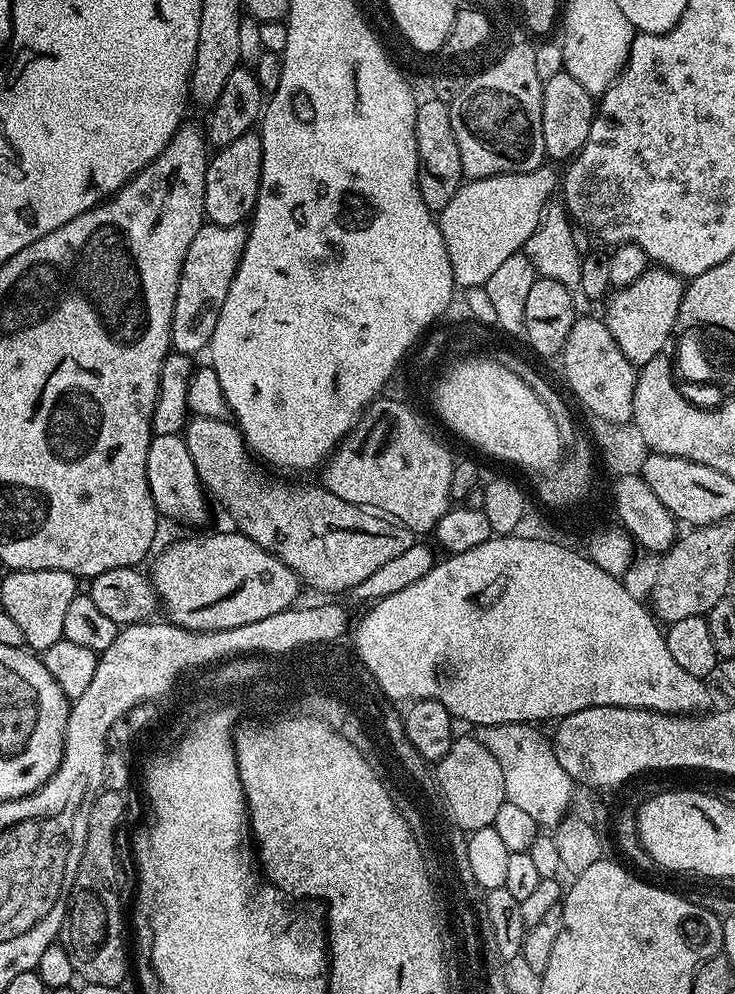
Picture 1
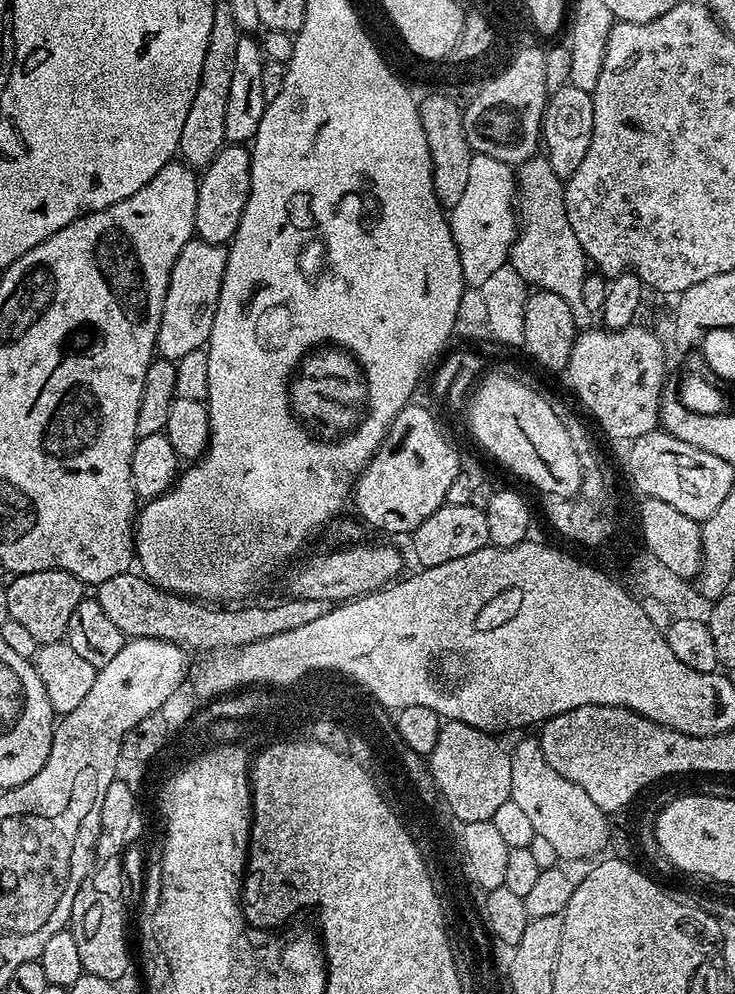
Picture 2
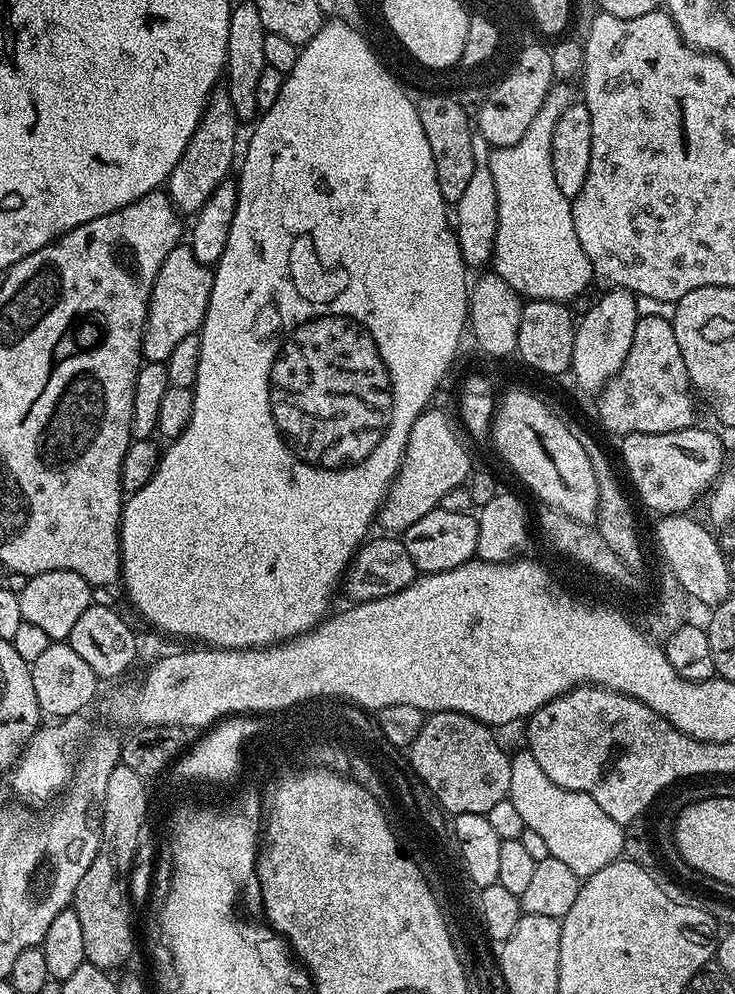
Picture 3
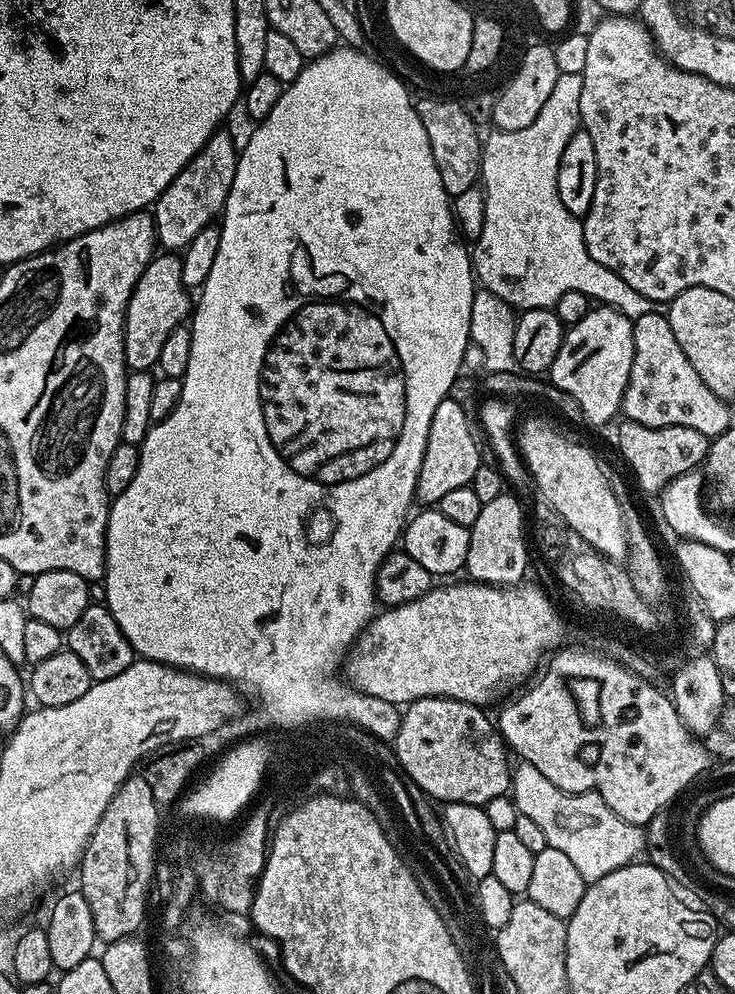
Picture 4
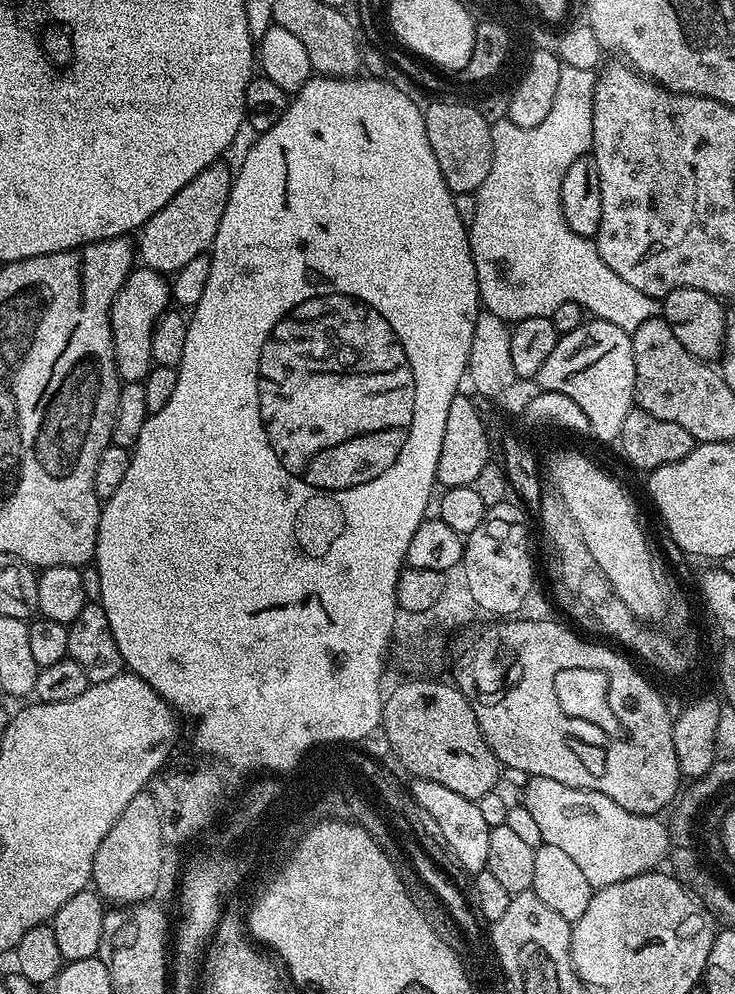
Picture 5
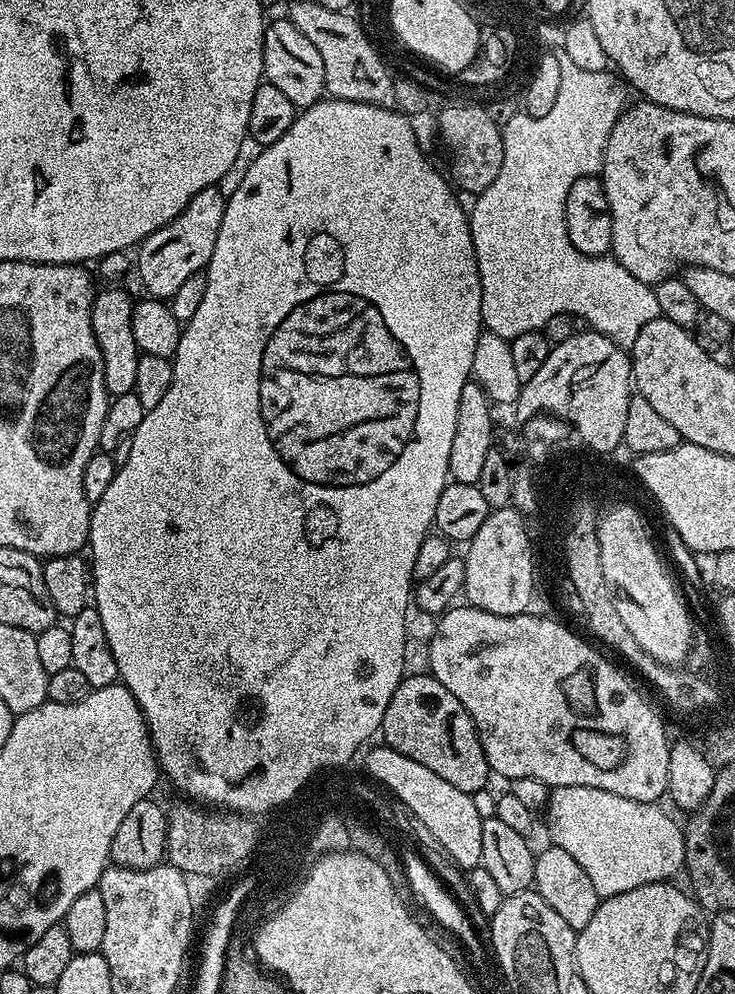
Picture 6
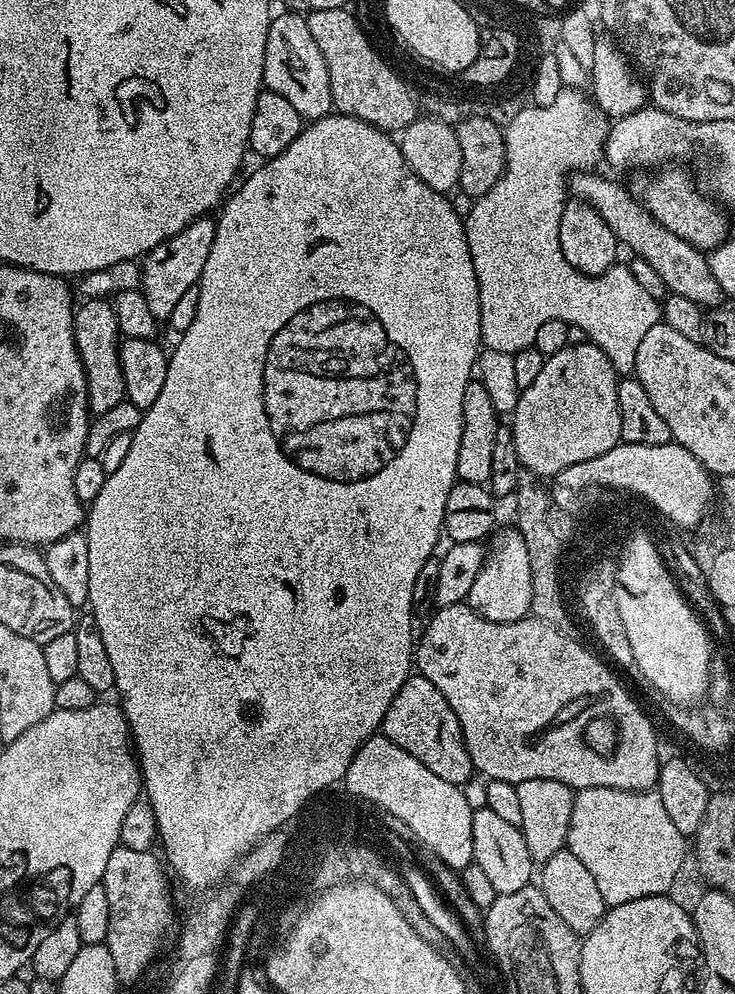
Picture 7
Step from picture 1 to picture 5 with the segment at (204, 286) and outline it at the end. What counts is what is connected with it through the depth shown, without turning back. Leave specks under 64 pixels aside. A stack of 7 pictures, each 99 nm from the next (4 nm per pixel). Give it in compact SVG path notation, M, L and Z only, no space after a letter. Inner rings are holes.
M133 267L128 277L122 282L112 303L112 309L108 313L112 323L116 372L123 383L141 383L152 371L154 367L152 359L154 326L159 322L160 317L169 311L171 300L172 290L169 281L152 268Z

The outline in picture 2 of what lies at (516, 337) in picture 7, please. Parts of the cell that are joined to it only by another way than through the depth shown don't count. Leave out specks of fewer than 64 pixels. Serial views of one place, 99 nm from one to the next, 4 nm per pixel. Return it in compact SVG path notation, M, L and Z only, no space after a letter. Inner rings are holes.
M537 154L519 165L515 173L518 193L518 231L512 244L510 266L536 290L553 292L563 298L574 314L577 325L589 323L586 302L582 302L582 282L586 275L586 257L566 218L565 181L550 170L547 155Z

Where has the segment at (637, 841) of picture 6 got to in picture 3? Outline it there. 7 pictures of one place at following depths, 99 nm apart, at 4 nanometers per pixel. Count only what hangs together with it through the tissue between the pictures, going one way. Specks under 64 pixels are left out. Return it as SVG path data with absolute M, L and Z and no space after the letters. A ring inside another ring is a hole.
M521 750L517 756L511 757L511 762L508 799L521 815L525 829L538 834L542 842L546 842L549 856L570 866L570 870L581 878L598 874L598 870L621 859L624 828L614 822L614 818L610 818L610 814L606 814L590 794L566 790L550 782L550 778L542 774L542 766L534 762L534 754L530 751Z

